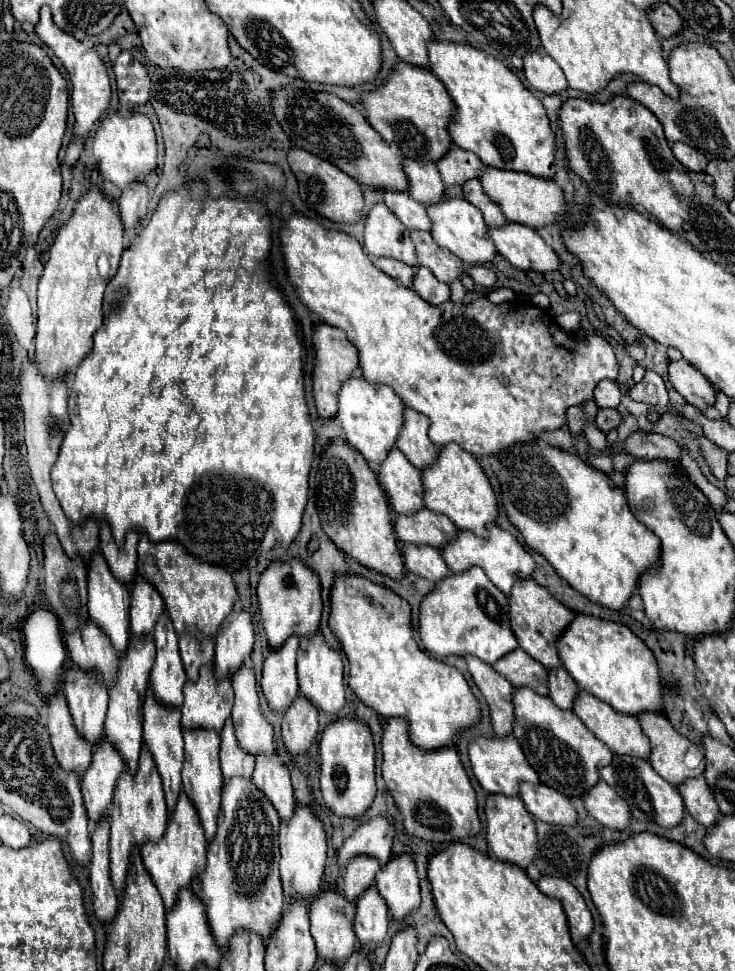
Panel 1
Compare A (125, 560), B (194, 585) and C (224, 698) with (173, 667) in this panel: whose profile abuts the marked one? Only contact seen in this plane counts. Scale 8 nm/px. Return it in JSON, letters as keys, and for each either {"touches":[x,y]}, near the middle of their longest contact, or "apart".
{"A":"apart","B":{"touches":[171,622]},"C":{"touches":[182,693]}}

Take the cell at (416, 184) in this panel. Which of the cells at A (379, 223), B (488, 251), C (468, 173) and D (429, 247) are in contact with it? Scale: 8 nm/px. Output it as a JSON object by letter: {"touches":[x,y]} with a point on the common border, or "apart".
{"A":"apart","B":{"touches":[435,204]},"C":{"touches":[441,176]},"D":"apart"}

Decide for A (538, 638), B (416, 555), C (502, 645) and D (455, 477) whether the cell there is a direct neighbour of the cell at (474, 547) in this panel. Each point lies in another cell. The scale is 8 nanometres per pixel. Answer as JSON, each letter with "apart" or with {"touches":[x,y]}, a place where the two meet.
{"A":{"touches":[518,580]},"B":{"touches":[445,561]},"C":{"touches":[486,575]},"D":{"touches":[476,533]}}

